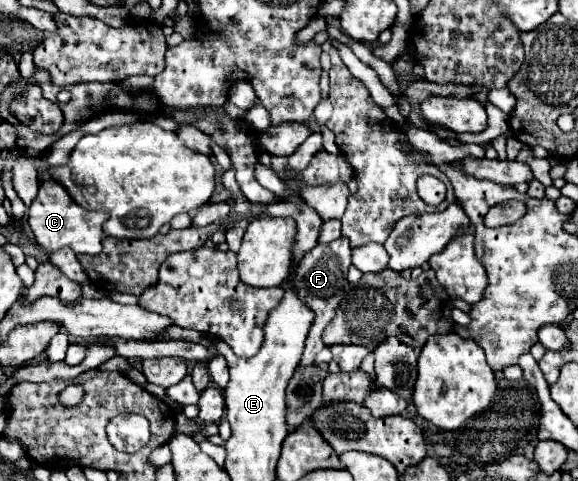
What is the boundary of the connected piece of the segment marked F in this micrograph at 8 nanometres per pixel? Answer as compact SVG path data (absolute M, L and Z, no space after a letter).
M340 236L340 240L330 242L328 246L318 244L312 252L308 252L304 256L304 260L300 262L300 268L294 276L294 288L298 292L298 296L310 306L310 310L316 314L314 318L314 326L310 328L310 334L306 338L306 348L302 354L302 362L300 366L308 366L314 362L314 356L324 348L322 342L322 330L328 326L328 322L334 318L334 312L340 304L340 300L344 298L344 292L348 290L348 280L346 280L346 272L350 266L350 242L348 238Z

